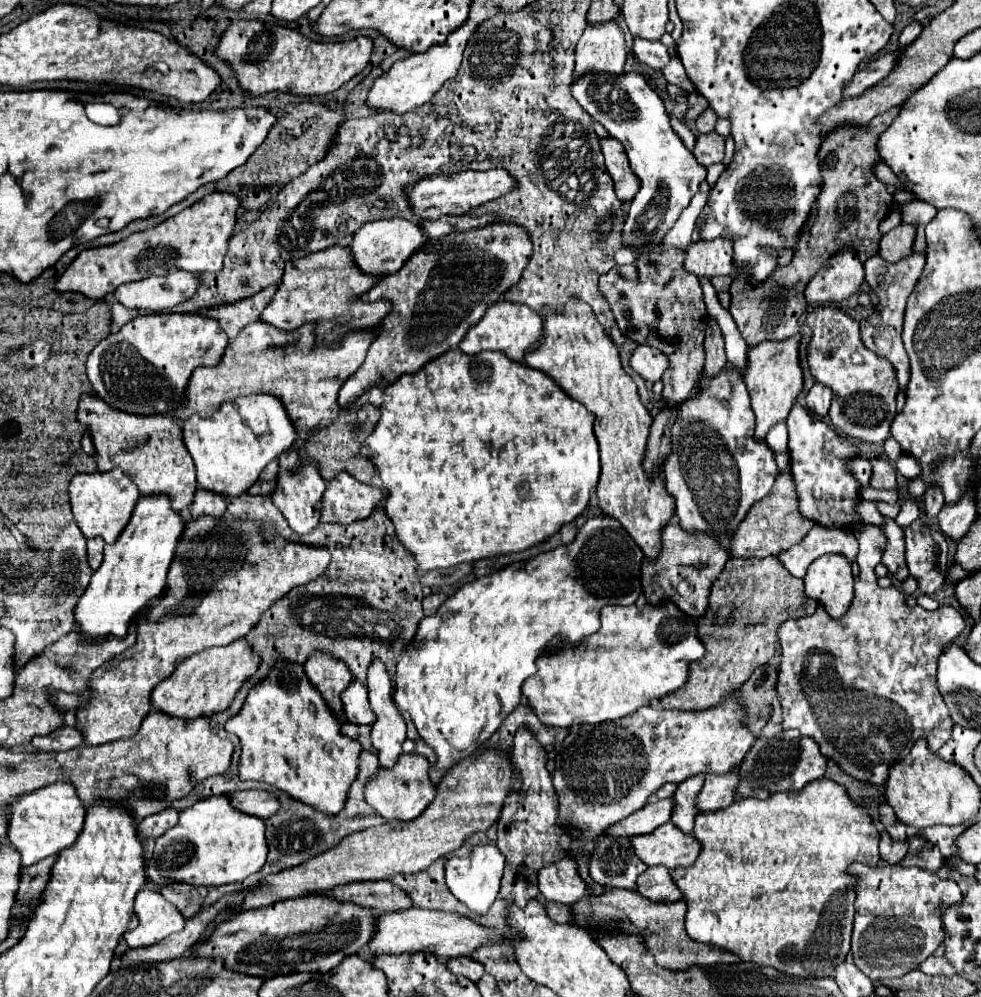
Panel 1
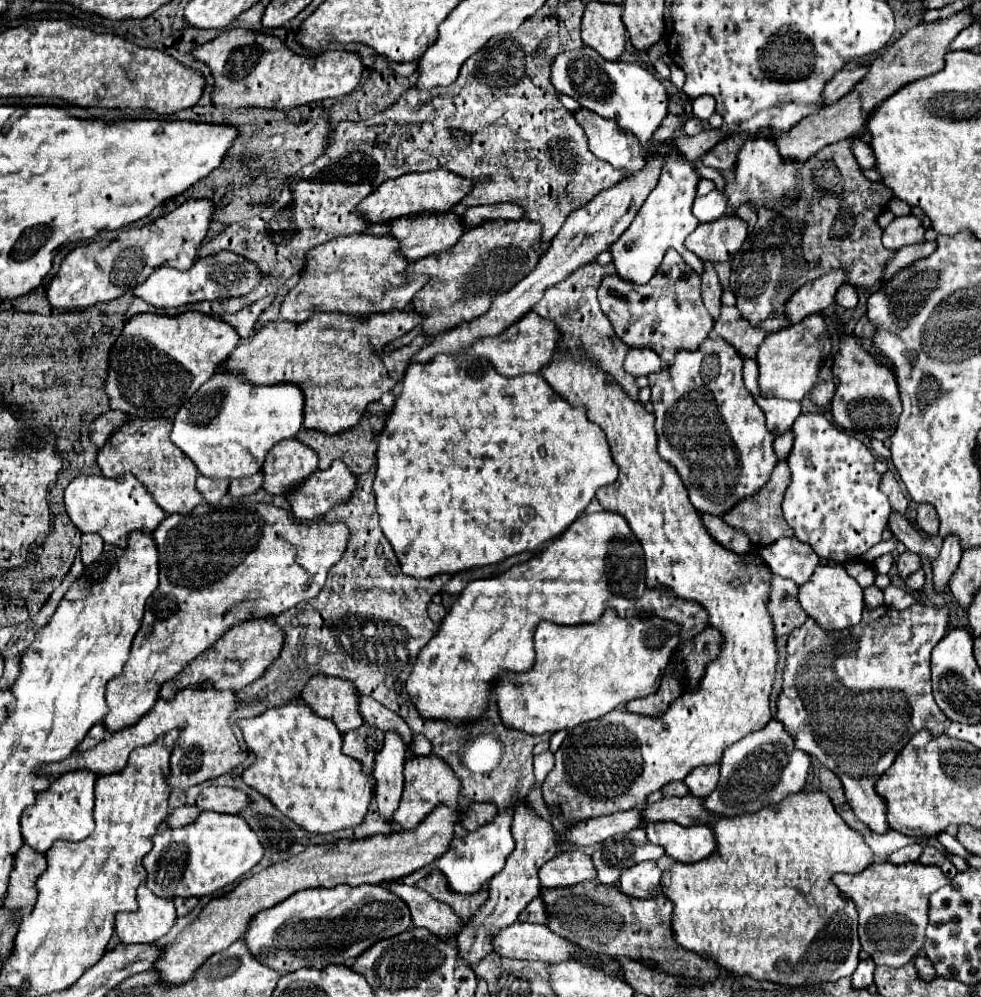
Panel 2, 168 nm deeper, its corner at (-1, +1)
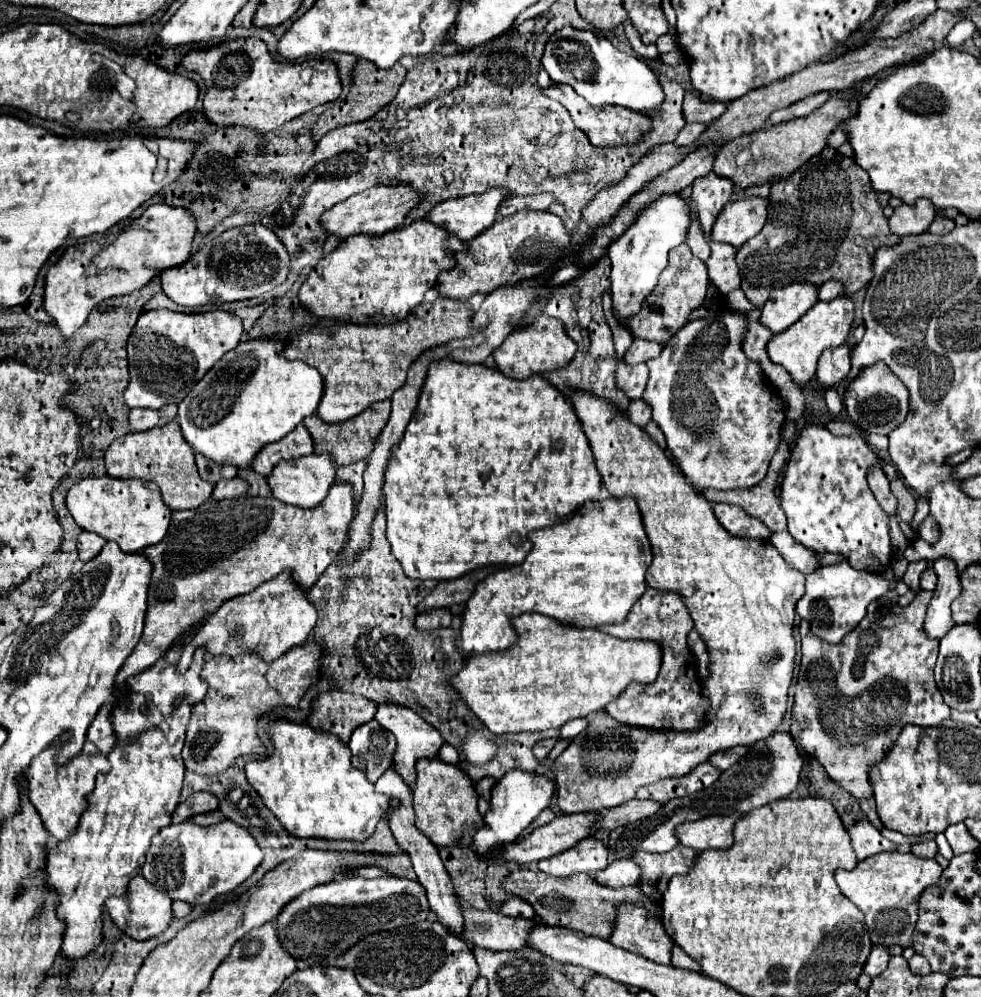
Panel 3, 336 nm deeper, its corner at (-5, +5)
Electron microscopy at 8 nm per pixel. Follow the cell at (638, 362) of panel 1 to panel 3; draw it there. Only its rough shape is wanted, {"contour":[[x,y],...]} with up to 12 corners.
{"contour":[[633,339],[623,361],[639,365],[659,357],[661,345]]}

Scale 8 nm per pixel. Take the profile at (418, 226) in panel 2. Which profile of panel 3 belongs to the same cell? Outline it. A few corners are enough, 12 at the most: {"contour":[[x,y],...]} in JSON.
{"contour":[[507,189],[447,199],[427,213],[463,243],[497,221]]}

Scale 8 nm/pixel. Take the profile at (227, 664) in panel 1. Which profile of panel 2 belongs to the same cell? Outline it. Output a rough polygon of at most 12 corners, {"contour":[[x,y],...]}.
{"contour":[[275,617],[235,625],[179,677],[169,701],[207,679],[239,691],[279,657],[285,633]]}

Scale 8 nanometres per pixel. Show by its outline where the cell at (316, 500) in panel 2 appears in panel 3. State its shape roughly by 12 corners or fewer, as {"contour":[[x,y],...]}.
{"contour":[[327,453],[283,461],[267,481],[275,499],[301,509],[335,483]]}

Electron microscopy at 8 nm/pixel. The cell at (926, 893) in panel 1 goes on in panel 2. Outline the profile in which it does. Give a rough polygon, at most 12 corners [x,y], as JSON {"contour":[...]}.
{"contour":[[873,863],[831,881],[857,907],[863,949],[901,967],[919,953],[937,865]]}

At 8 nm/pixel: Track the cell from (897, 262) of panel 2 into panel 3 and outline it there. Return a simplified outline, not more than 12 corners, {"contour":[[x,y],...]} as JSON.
{"contour":[[935,217],[927,231],[947,235],[955,223],[951,219]]}

